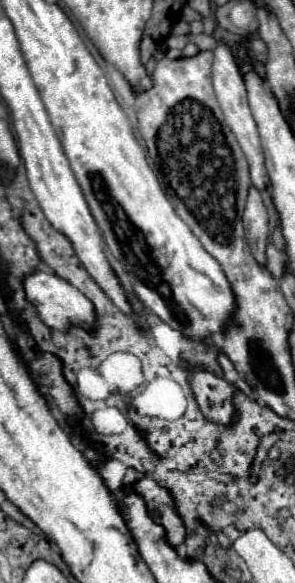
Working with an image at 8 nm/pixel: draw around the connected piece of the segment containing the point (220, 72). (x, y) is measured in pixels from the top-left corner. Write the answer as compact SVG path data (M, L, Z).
M221 44L215 48L215 62L213 62L213 88L219 100L219 106L225 114L225 122L229 124L229 128L233 130L239 146L243 148L247 162L249 162L249 170L251 170L251 184L257 190L265 190L269 186L269 176L263 164L263 150L261 150L261 142L259 142L259 134L257 134L257 124L249 112L249 104L247 104L247 96L245 96L245 84L243 78L239 74L239 66L235 62L235 56L231 52L231 48L227 44Z

